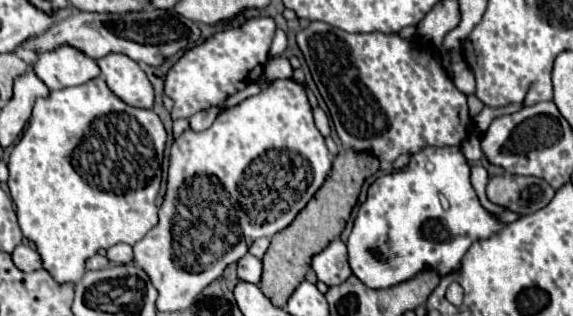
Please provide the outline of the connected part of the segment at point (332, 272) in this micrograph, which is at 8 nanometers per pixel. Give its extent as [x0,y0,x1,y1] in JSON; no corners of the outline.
[312,238,350,286]

